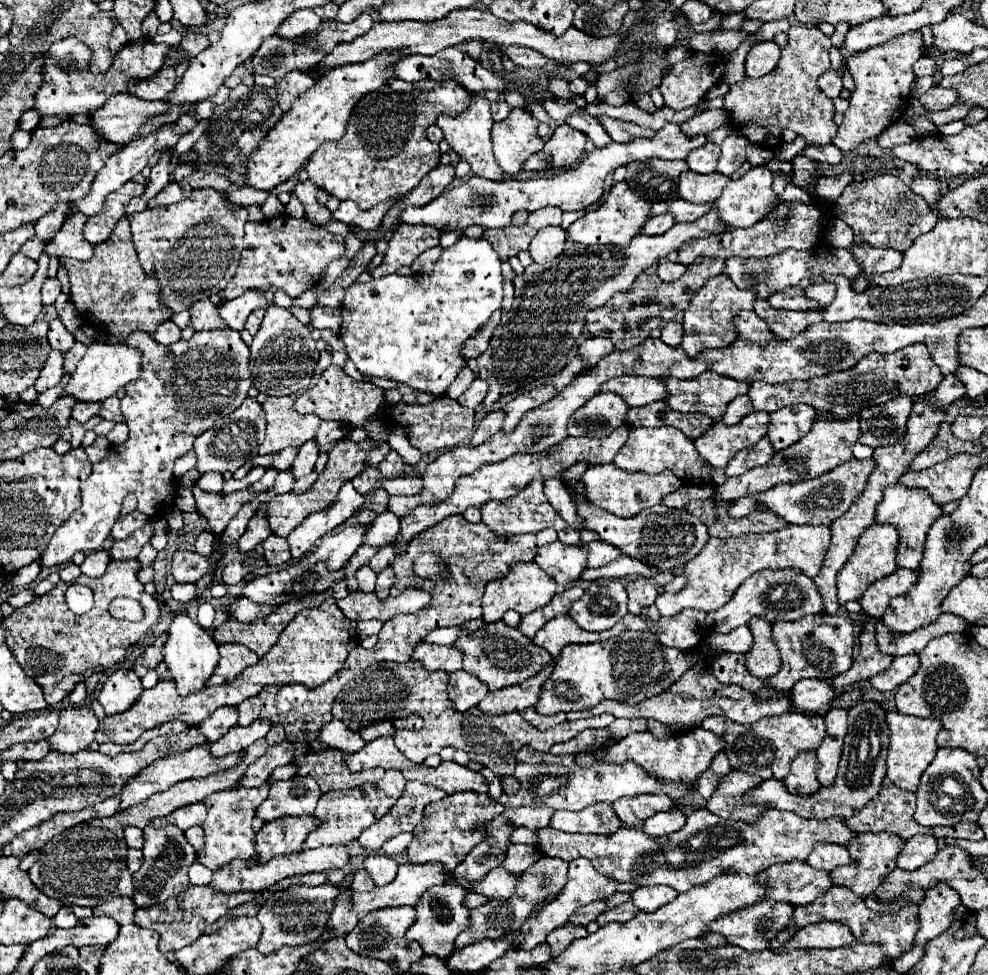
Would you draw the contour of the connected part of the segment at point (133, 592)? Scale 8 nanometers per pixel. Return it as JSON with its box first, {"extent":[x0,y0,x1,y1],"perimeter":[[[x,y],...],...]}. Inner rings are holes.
{"extent":[1,560,159,706],"perimeter":[[[123,560],[123,562],[109,562],[107,574],[99,580],[87,578],[87,584],[95,592],[95,606],[83,614],[77,616],[65,608],[65,588],[67,582],[59,582],[55,590],[49,594],[35,598],[31,604],[17,608],[9,618],[3,618],[1,624],[5,626],[5,646],[13,652],[15,660],[21,664],[25,674],[29,678],[35,678],[35,682],[43,688],[45,700],[49,706],[59,704],[63,698],[67,698],[73,688],[89,678],[95,672],[109,670],[115,666],[127,652],[129,646],[137,644],[151,626],[159,620],[159,604],[153,596],[147,596],[143,590],[143,584],[137,580],[141,564],[137,560]],[[111,590],[111,598],[109,592]],[[107,596],[107,598],[105,598]],[[117,596],[129,596],[137,598],[143,608],[143,620],[139,622],[127,622],[127,620],[115,620],[107,606]],[[103,668],[103,670],[95,670]]]}

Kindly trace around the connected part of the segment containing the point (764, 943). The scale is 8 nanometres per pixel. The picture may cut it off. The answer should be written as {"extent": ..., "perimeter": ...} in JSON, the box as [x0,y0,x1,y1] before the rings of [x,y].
{"extent":[707,900,793,952],"perimeter":[[[761,900],[753,906],[747,906],[743,910],[737,910],[733,914],[717,918],[717,922],[713,922],[707,932],[715,932],[715,934],[725,936],[727,944],[741,946],[743,950],[749,950],[749,952],[757,952],[757,950],[769,948],[769,940],[775,938],[777,932],[781,932],[791,922],[791,918],[793,918],[793,906],[789,906],[785,902]]]}

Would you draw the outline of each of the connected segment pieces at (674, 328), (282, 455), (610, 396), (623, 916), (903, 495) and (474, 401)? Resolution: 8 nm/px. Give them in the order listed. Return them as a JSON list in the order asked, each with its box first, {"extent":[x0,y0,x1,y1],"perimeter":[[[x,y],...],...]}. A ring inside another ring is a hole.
[{"extent":[661,322,683,346],"perimeter":[[[667,322],[665,328],[661,330],[661,340],[667,346],[679,346],[681,338],[683,338],[683,326],[681,326],[681,322]]]},{"extent":[271,448,298,472],"perimeter":[[[283,448],[279,454],[275,454],[275,460],[271,462],[271,468],[277,468],[279,472],[283,472],[283,470],[289,470],[289,468],[291,468],[291,462],[293,462],[297,454],[298,448]]]},{"extent":[569,392,629,438],"perimeter":[[[599,392],[597,396],[593,396],[585,406],[581,406],[579,410],[575,410],[573,418],[569,420],[569,436],[589,436],[589,438],[605,438],[609,436],[613,430],[627,426],[625,424],[625,416],[627,416],[629,406],[625,404],[625,400],[621,400],[619,394],[613,392]]]},{"extent":[597,902,639,926],"perimeter":[[[625,902],[613,910],[605,910],[599,918],[597,918],[597,924],[599,926],[607,926],[609,922],[629,922],[635,914],[639,914],[637,906],[633,906],[633,902]]]},{"extent":[877,484,941,570],"perimeter":[[[895,484],[885,488],[885,498],[877,506],[877,522],[887,522],[893,524],[899,532],[899,548],[897,548],[897,566],[899,568],[909,568],[917,570],[919,562],[923,558],[923,546],[925,546],[925,536],[929,532],[929,526],[941,516],[941,506],[935,504],[929,498],[927,490],[919,488],[907,488],[903,484]]]},{"extent":[457,378,489,410],"perimeter":[[[477,378],[477,380],[473,380],[471,386],[469,386],[469,388],[467,388],[459,398],[457,398],[457,402],[459,402],[461,406],[465,406],[465,408],[479,410],[481,402],[483,402],[485,396],[487,396],[487,390],[489,390],[487,382],[481,380],[481,378]]]}]

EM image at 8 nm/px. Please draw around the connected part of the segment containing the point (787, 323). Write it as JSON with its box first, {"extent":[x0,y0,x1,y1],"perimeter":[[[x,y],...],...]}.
{"extent":[753,300,823,338],"perimeter":[[[755,300],[753,312],[761,316],[761,320],[767,322],[769,330],[773,330],[779,338],[793,338],[801,334],[801,330],[807,330],[811,324],[823,320],[821,310],[813,312],[789,312],[789,310],[773,310],[767,300]]]}

